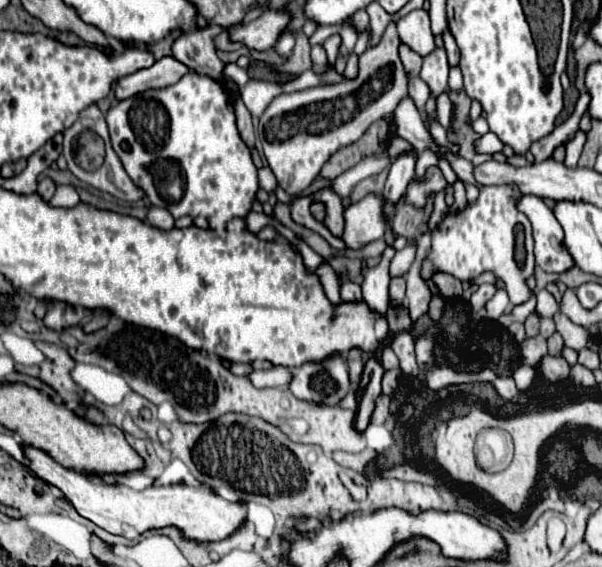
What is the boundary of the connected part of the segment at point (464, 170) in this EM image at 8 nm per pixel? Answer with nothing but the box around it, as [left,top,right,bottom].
[446,153,482,187]

